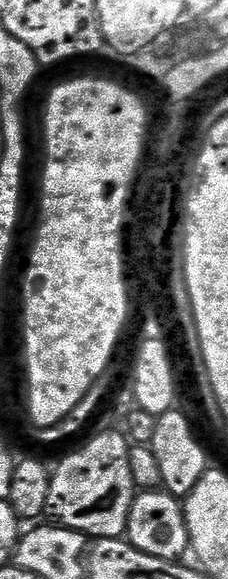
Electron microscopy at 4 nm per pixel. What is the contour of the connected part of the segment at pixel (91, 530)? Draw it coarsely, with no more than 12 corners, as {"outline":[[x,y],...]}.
{"outline":[[96,434],[54,466],[46,514],[125,537],[130,442]]}

